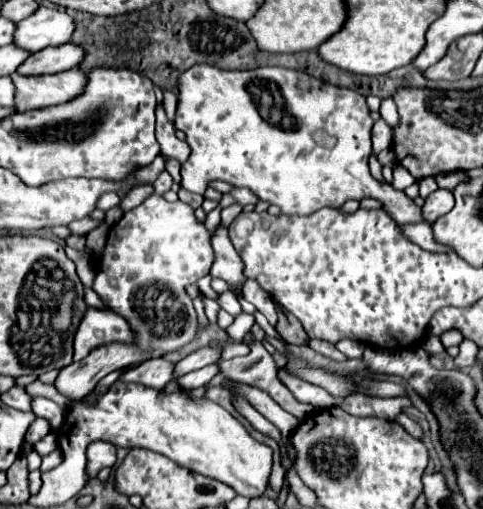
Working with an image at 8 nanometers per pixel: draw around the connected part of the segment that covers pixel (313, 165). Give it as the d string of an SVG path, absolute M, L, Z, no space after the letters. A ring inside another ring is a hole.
M201 63L191 67L189 71L185 71L179 79L179 105L177 105L177 117L175 117L175 127L181 129L187 137L187 143L191 147L191 155L189 159L181 165L181 187L191 191L191 193L203 193L207 189L207 183L213 179L231 183L233 187L245 187L251 193L255 193L259 197L259 201L277 205L281 209L283 215L311 215L313 211L319 211L321 207L341 207L345 201L349 199L365 199L365 197L373 197L377 201L381 201L381 205L389 211L389 217L395 219L399 225L401 223L417 223L421 221L421 209L413 203L413 199L409 199L403 191L395 189L391 183L381 183L377 181L371 173L369 173L369 151L371 151L371 127L373 127L373 119L369 115L369 107L365 103L365 97L357 91L345 89L345 87L335 87L331 83L325 83L321 79L315 79L303 71L293 71L293 69L283 69L283 67L259 67L259 69L251 69L251 71L223 71L217 69L213 65Z

